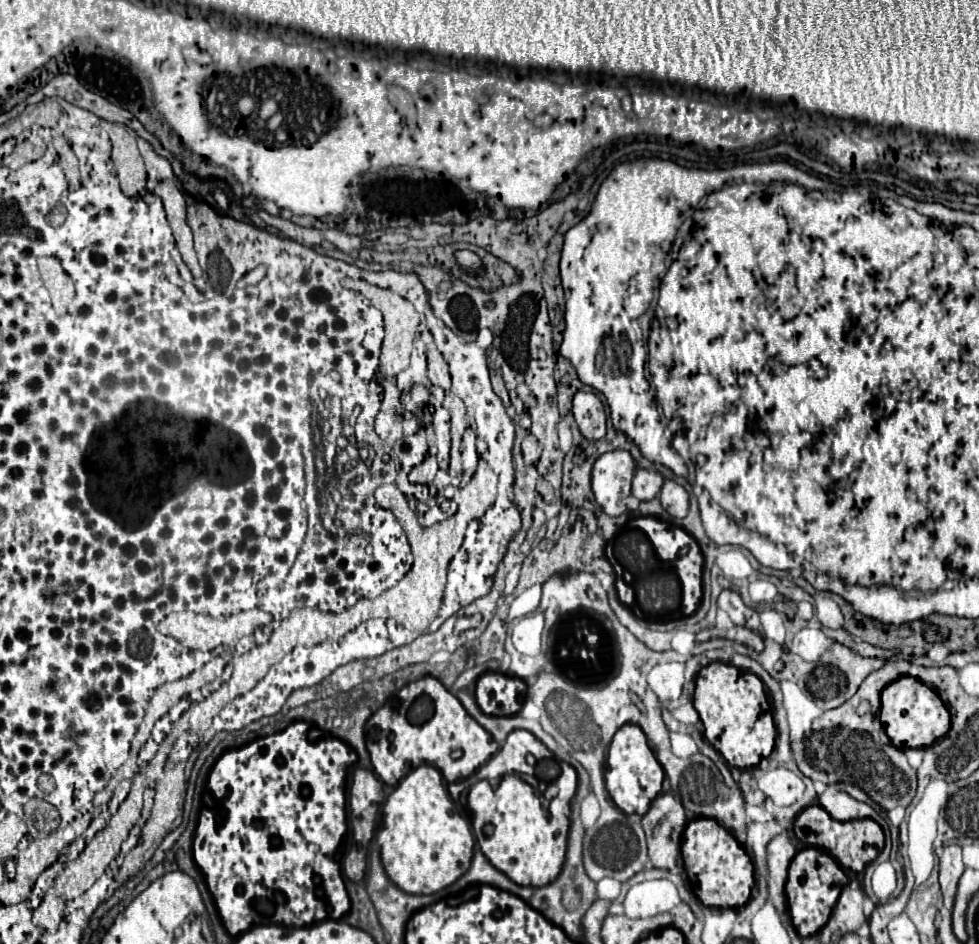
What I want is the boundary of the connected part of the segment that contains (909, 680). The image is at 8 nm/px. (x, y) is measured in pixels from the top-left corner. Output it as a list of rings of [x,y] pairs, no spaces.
[[[898,677],[896,681],[884,687],[880,721],[892,745],[898,749],[928,747],[932,745],[932,741],[946,735],[950,729],[950,713],[938,693],[926,687],[922,681],[916,681],[914,677]]]

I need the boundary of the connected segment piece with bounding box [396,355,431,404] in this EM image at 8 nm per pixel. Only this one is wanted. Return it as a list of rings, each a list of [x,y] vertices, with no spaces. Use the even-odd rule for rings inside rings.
[[[411,355],[409,367],[396,375],[396,383],[401,392],[402,404],[411,398],[410,390],[413,384],[421,384],[427,388],[431,386],[427,375],[426,355]],[[400,375],[400,377],[397,377]]]

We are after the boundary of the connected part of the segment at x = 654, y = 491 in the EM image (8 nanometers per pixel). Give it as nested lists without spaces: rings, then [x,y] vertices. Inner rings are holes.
[[[640,469],[632,483],[632,495],[638,497],[640,501],[652,501],[654,497],[658,497],[662,485],[664,485],[664,477],[658,471]]]

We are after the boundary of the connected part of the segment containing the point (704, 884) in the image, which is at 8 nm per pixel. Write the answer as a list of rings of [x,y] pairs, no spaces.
[[[692,819],[686,825],[681,845],[681,858],[694,895],[706,907],[740,909],[750,899],[754,885],[754,867],[744,847],[712,819]]]

